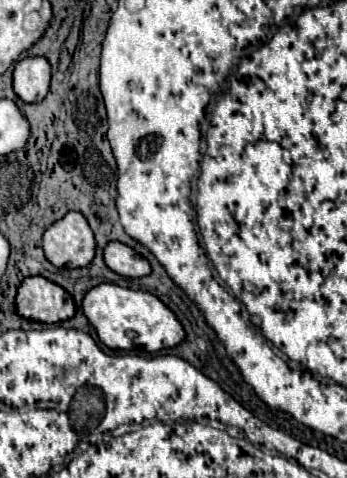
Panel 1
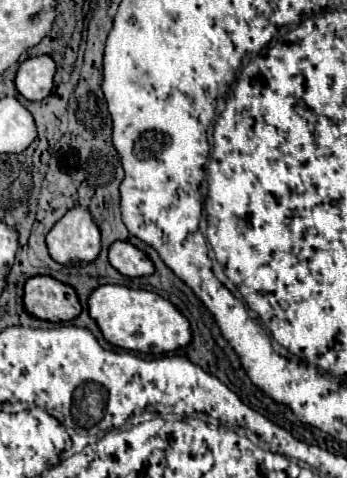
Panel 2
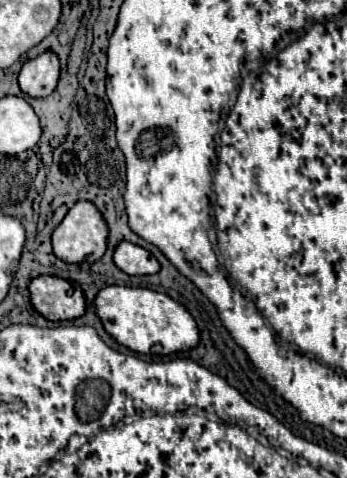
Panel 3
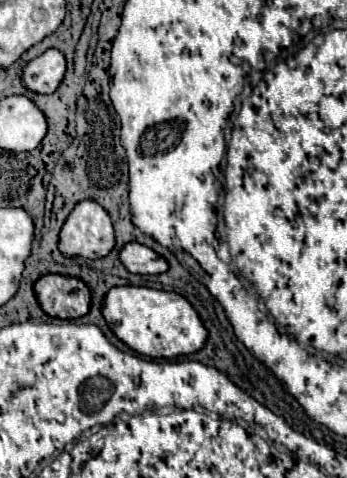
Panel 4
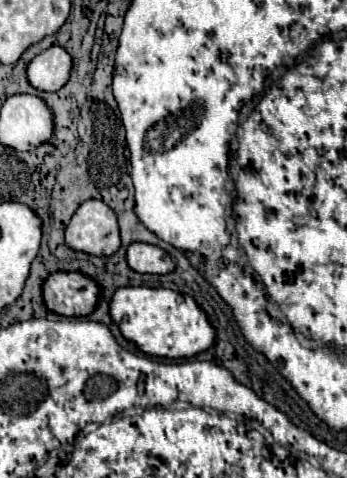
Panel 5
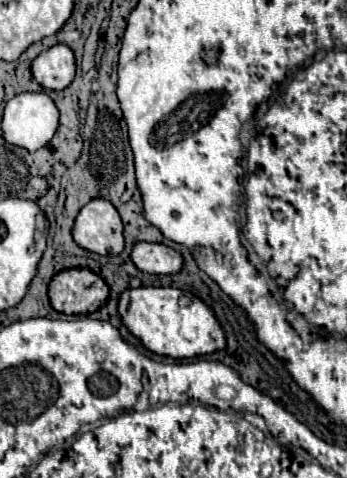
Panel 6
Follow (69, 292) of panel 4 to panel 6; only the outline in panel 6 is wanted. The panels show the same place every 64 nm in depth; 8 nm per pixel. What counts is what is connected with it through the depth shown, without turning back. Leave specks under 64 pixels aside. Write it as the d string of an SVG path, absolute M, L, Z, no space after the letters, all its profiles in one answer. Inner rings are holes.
M70 268L52 278L48 294L58 312L90 314L106 304L110 286L90 268Z

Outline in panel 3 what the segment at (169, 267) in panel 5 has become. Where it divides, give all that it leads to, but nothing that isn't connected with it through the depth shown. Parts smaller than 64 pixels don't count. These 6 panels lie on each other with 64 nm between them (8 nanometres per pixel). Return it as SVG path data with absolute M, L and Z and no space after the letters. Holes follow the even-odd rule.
M120 242L114 252L114 262L126 274L156 274L160 270L160 262L142 246L132 242Z

